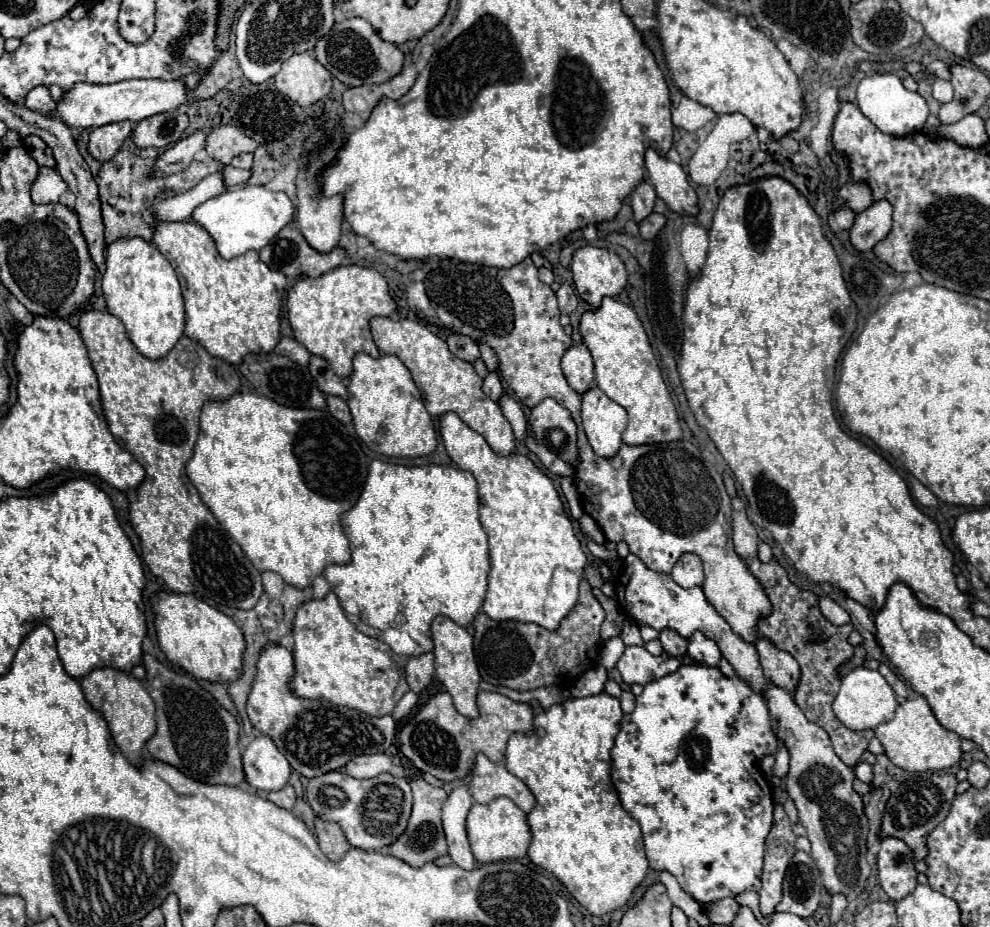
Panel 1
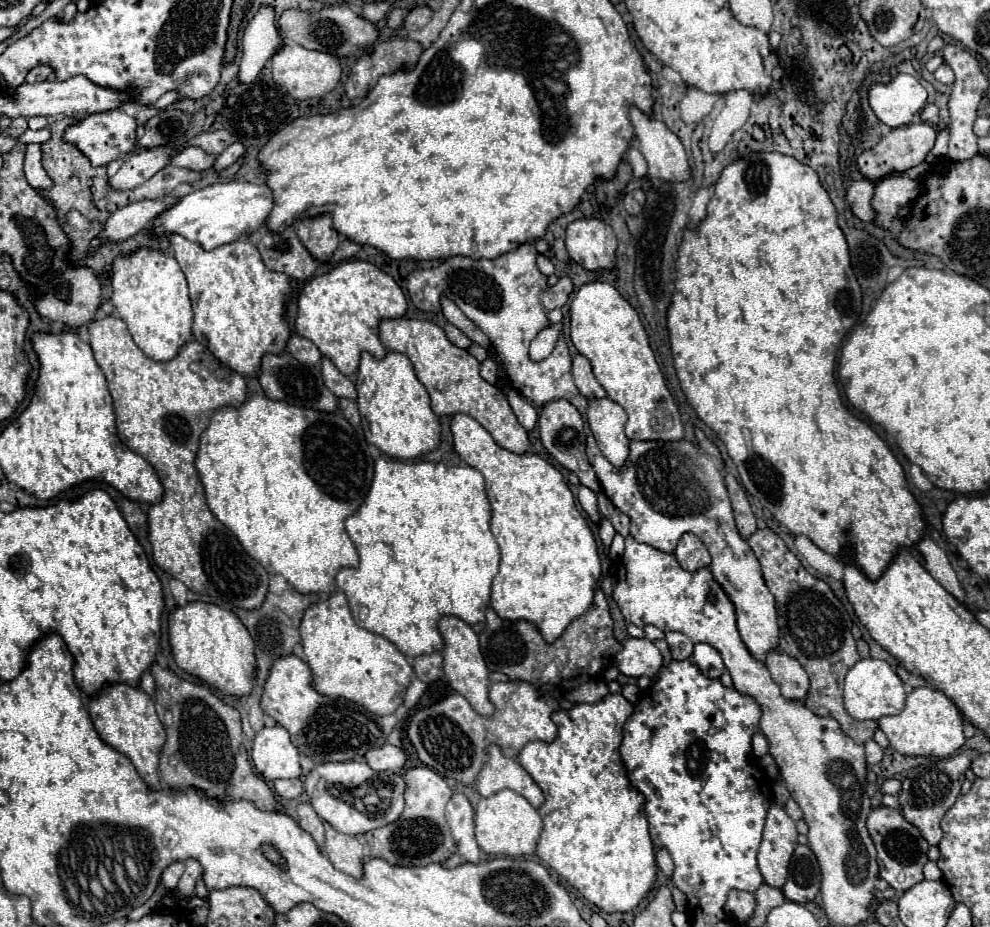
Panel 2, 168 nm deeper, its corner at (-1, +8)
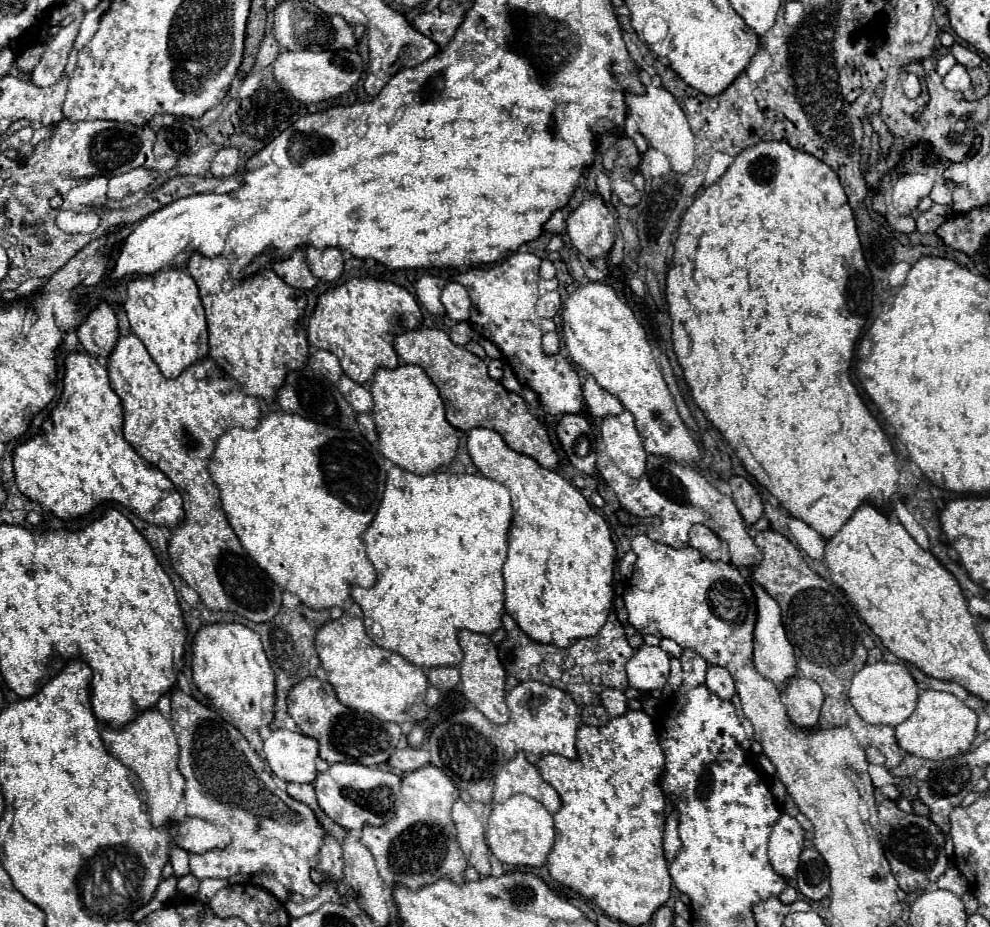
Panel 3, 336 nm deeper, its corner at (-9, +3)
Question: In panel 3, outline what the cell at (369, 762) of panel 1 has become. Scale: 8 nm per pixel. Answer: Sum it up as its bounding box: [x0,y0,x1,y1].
[388,747,430,771]

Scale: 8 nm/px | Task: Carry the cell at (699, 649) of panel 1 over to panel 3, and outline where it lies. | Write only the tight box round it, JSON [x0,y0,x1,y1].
[706,665,736,699]

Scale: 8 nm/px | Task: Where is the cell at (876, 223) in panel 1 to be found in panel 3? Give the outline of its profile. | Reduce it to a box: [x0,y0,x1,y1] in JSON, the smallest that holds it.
[890,173,936,215]

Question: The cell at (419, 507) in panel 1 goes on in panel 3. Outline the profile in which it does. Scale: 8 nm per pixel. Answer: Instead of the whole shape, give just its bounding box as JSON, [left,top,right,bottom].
[350,467,512,667]

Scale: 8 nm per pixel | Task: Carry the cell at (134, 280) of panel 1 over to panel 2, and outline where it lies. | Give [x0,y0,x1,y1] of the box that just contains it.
[112,248,192,360]

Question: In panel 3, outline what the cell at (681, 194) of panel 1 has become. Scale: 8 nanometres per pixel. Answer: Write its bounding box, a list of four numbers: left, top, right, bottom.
[626,69,696,173]

